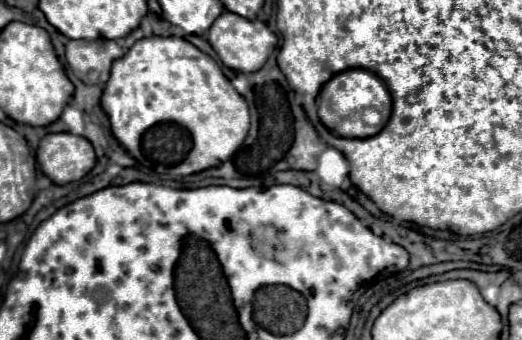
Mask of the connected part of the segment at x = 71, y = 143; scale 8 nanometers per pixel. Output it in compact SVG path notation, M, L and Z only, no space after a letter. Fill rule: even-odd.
M48 133L42 137L36 157L44 175L58 185L82 179L96 163L90 141L72 133Z

